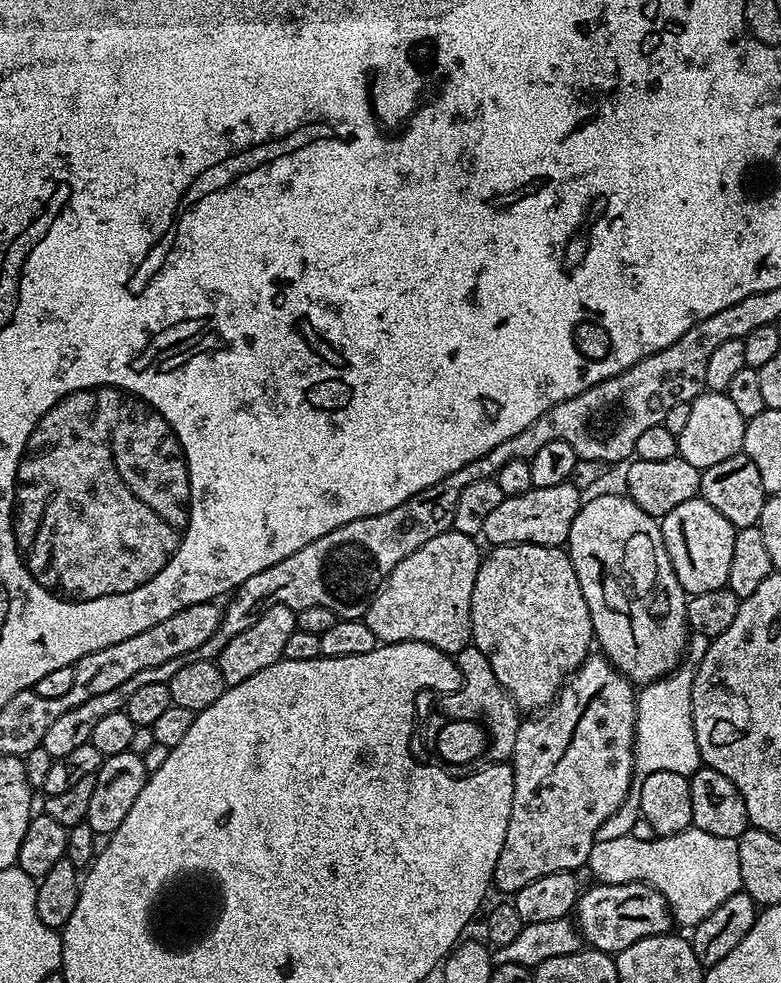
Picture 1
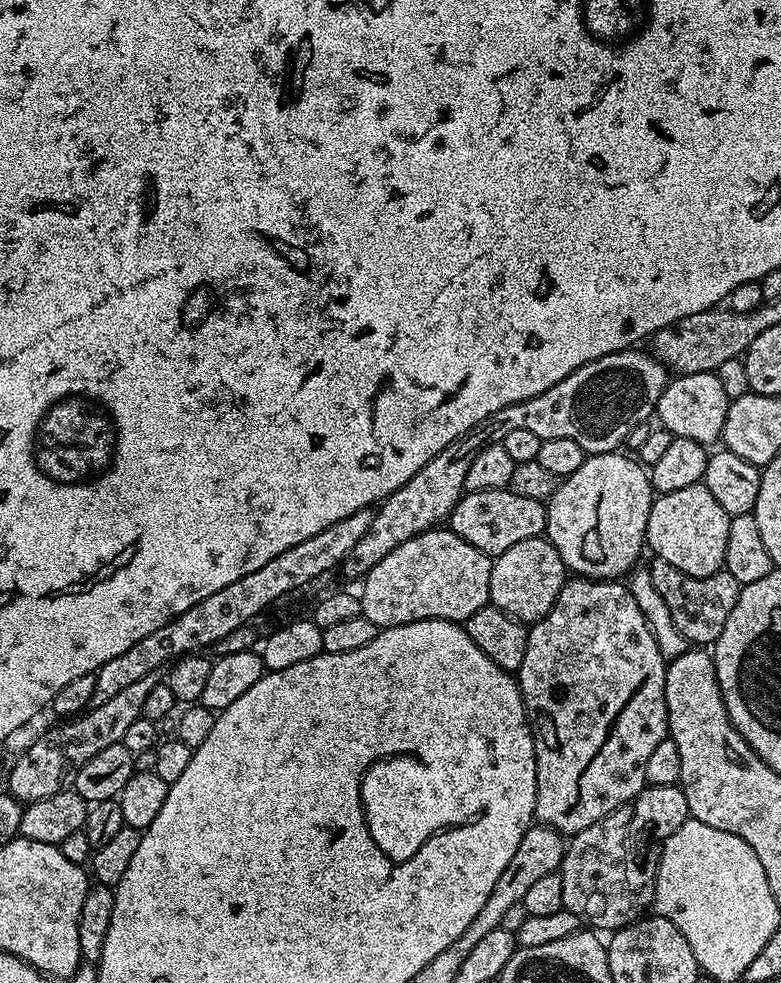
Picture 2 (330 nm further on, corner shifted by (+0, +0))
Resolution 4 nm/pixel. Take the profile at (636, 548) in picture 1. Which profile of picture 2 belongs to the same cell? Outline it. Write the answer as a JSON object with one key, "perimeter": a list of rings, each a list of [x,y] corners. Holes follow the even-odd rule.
{"perimeter":[[[617,450],[589,455],[584,465],[567,477],[547,501],[547,539],[558,550],[565,569],[577,577],[627,577],[637,567],[640,547],[645,547],[654,489],[645,465],[622,453]]]}

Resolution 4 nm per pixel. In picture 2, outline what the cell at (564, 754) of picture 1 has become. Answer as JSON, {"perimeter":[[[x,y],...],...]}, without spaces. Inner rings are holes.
{"perimeter":[[[587,578],[569,579],[556,599],[556,605],[528,628],[526,658],[518,673],[520,693],[524,699],[524,708],[528,711],[528,727],[532,730],[534,754],[536,755],[536,814],[535,819],[541,824],[549,824],[565,837],[571,838],[576,833],[594,826],[598,818],[606,818],[614,810],[631,805],[636,795],[646,786],[646,758],[668,736],[668,711],[664,693],[664,669],[666,657],[658,650],[658,642],[642,614],[638,602],[634,602],[632,592],[623,583],[616,580],[590,580]]]}

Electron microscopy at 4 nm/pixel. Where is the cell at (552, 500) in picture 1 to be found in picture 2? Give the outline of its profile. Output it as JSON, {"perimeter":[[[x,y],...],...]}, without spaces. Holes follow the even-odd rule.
{"perimeter":[[[507,488],[465,492],[450,517],[450,531],[493,558],[510,550],[510,546],[518,546],[518,542],[526,542],[526,538],[543,537],[547,526],[548,510],[545,501],[521,498]]]}

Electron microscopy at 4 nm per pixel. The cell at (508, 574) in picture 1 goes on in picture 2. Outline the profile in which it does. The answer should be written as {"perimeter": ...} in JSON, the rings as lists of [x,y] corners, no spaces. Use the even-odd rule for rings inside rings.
{"perimeter":[[[535,536],[510,546],[502,555],[495,557],[490,570],[489,601],[498,610],[510,614],[521,622],[541,620],[556,605],[558,594],[566,583],[566,569],[552,541]]]}

